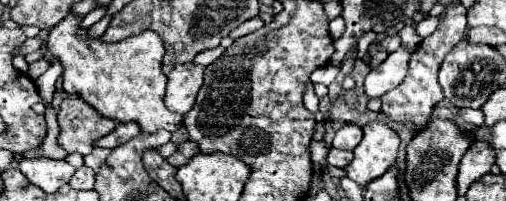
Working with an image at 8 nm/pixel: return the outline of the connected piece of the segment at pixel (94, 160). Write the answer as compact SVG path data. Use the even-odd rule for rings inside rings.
M96 146L96 148L86 156L86 166L90 166L92 170L98 172L100 166L106 162L108 154L110 154L110 148L100 148L100 146Z

